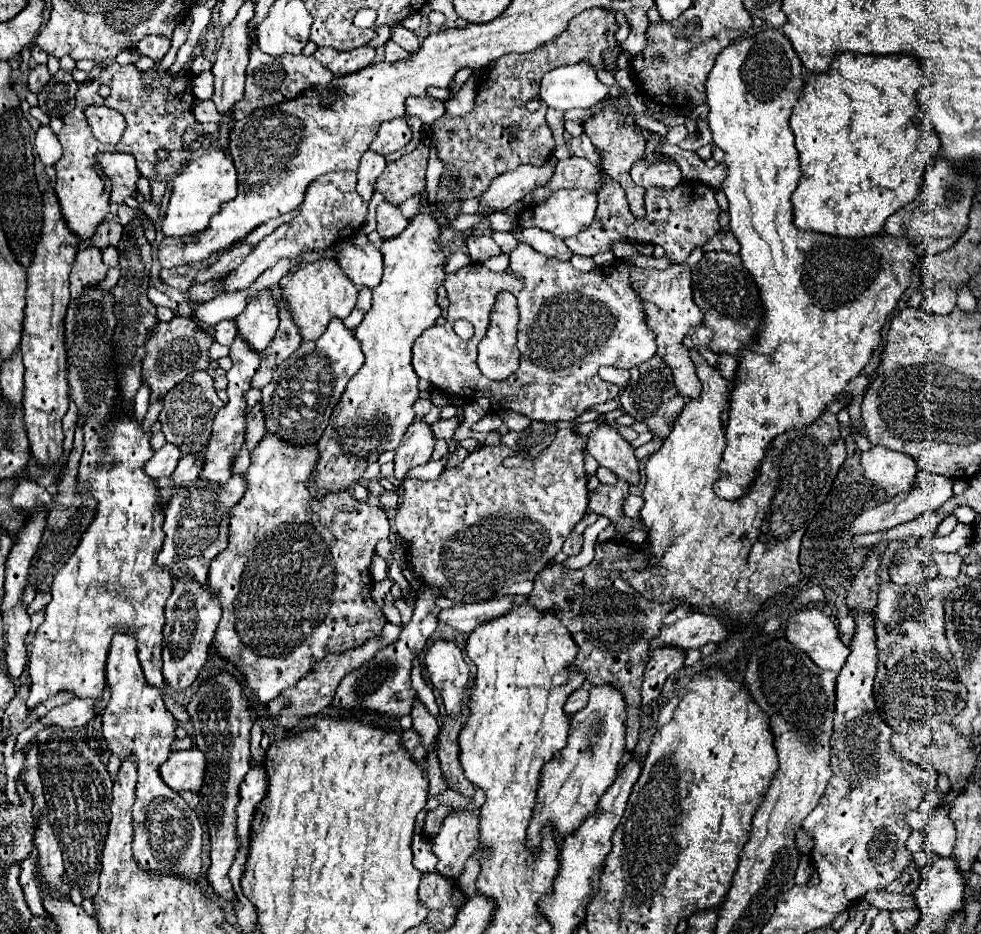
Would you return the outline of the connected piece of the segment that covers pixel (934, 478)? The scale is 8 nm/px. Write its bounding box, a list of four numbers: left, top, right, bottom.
[850,471,954,537]

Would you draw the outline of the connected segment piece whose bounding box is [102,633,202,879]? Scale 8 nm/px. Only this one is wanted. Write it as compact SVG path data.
M116 633L112 637L110 653L108 653L108 663L106 663L106 681L112 689L112 705L106 707L102 715L102 731L104 731L104 741L112 753L116 753L120 759L126 759L130 753L136 755L138 759L138 785L136 785L136 803L132 807L132 817L134 817L134 857L140 861L144 869L154 869L154 871L164 871L172 875L184 875L188 879L198 879L202 861L200 861L200 847L202 847L202 827L198 821L198 815L190 809L190 805L174 791L170 789L162 777L158 767L170 757L172 753L172 743L176 741L176 719L168 711L162 691L148 685L144 671L140 669L138 653L136 653L136 639L132 633Z

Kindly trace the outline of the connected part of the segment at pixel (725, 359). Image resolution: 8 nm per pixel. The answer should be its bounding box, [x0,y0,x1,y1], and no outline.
[718,355,736,379]

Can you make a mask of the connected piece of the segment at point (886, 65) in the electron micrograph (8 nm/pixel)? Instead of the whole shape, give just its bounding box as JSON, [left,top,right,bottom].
[790,53,940,239]

